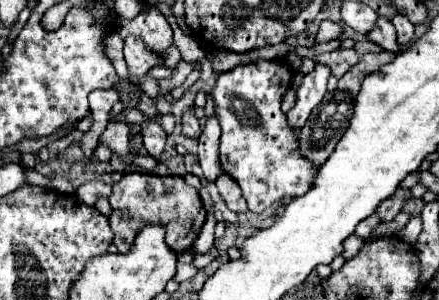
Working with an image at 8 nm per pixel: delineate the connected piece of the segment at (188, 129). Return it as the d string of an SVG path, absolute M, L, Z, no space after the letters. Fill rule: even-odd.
M195 106L189 108L189 110L183 114L183 134L189 136L191 140L199 140L199 136L201 136L201 126L199 126L199 122L197 122L197 118L195 118L193 112L195 112Z

